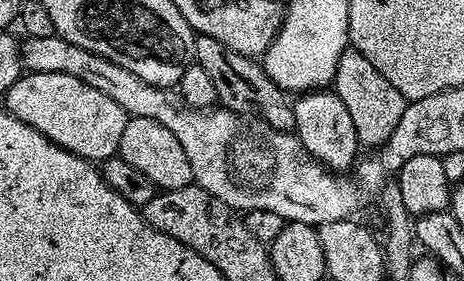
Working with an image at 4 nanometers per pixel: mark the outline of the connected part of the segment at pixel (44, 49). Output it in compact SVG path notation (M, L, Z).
M53 36L24 37L21 42L24 71L65 72L65 76L77 76L77 80L85 80L89 88L97 88L97 92L105 92L109 100L121 104L121 108L132 118L148 118L157 120L157 124L165 124L173 136L185 148L185 156L189 156L189 168L193 168L193 182L209 192L217 200L221 200L230 210L248 212L253 209L265 209L275 212L287 222L304 222L313 227L324 226L333 220L351 218L359 206L359 186L353 179L339 172L332 172L323 166L300 144L294 133L278 130L264 122L262 118L235 114L231 110L212 108L195 110L179 95L178 89L166 86L145 84L141 76L133 76L129 68L121 68L121 64L113 64L113 60L105 60L105 56L97 56L97 52L89 52L85 48L77 48L77 44L69 44L69 40Z

